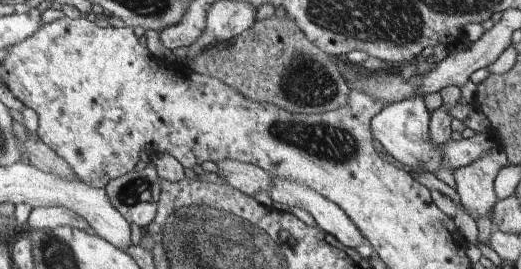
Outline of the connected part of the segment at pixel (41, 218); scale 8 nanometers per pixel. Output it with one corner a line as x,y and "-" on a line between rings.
43,206
31,210
25,228
55,229
61,225
69,225
77,229
87,229
89,223
75,211
63,206

